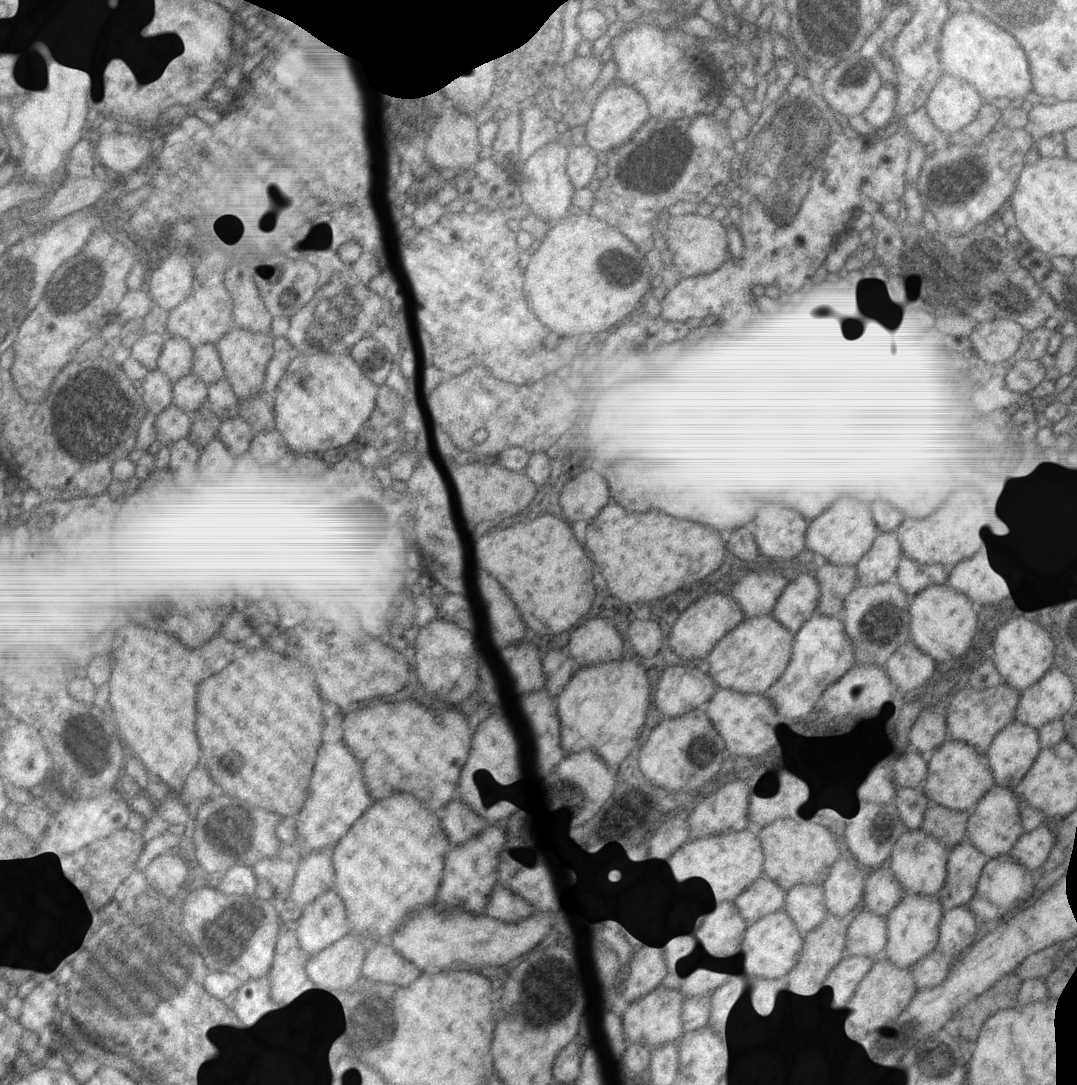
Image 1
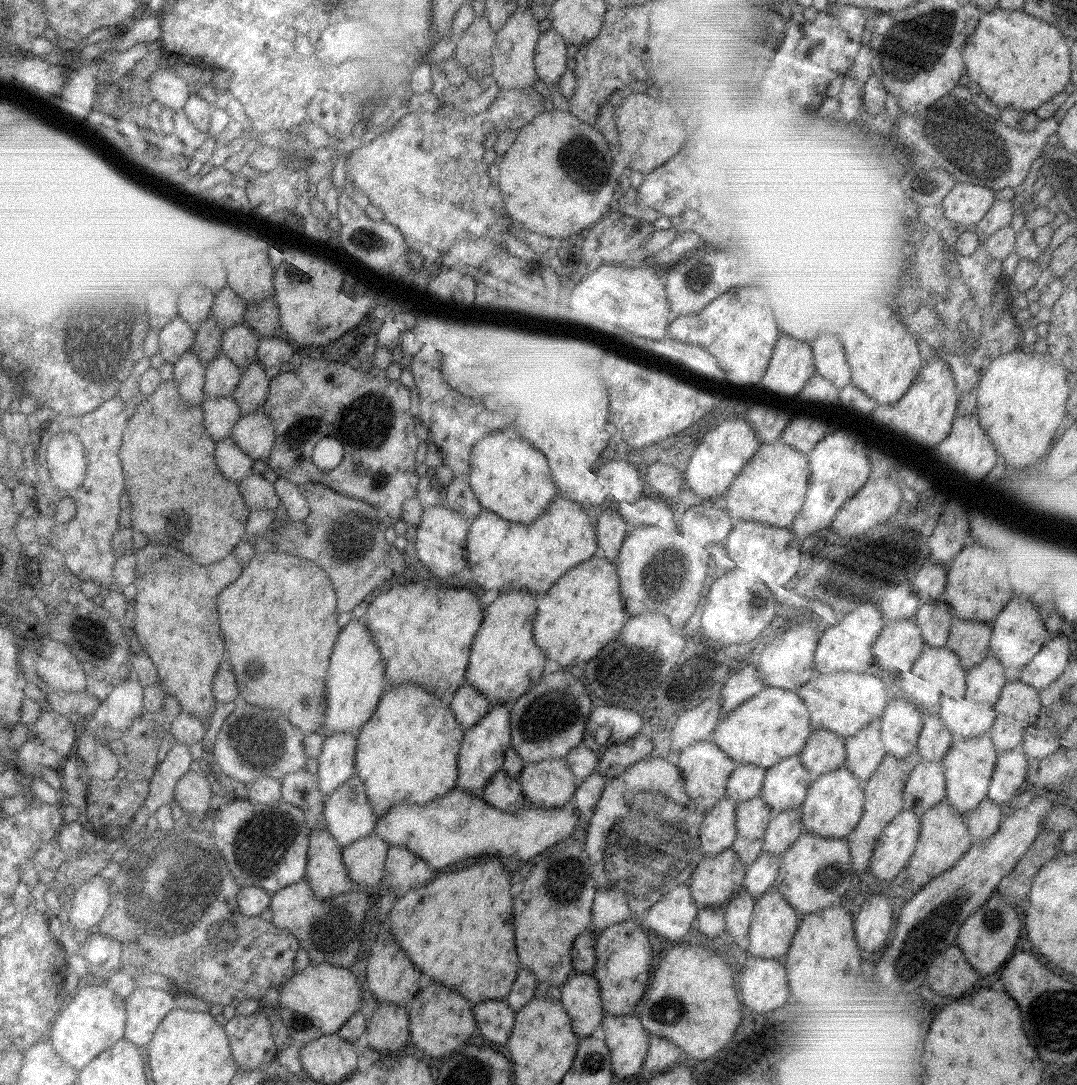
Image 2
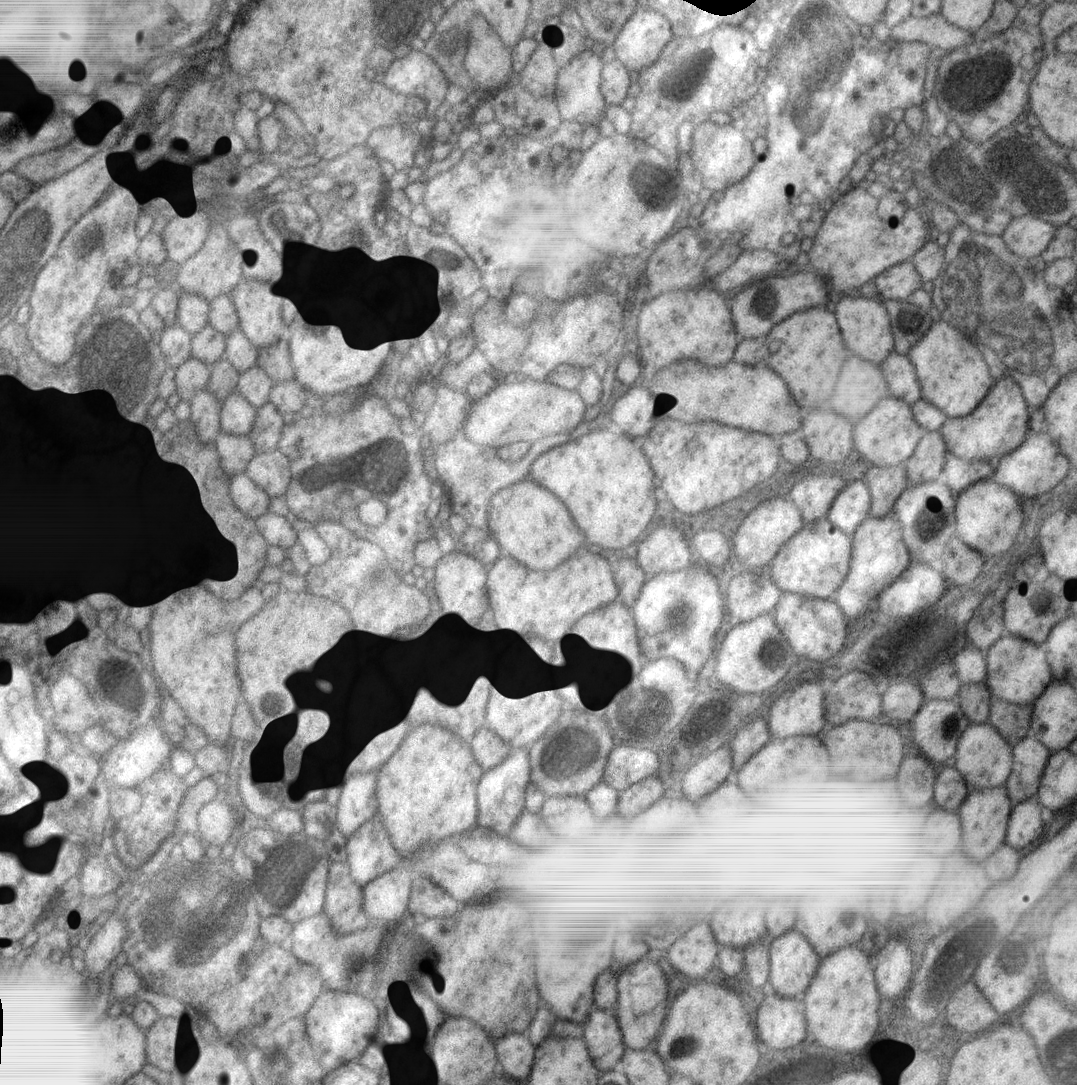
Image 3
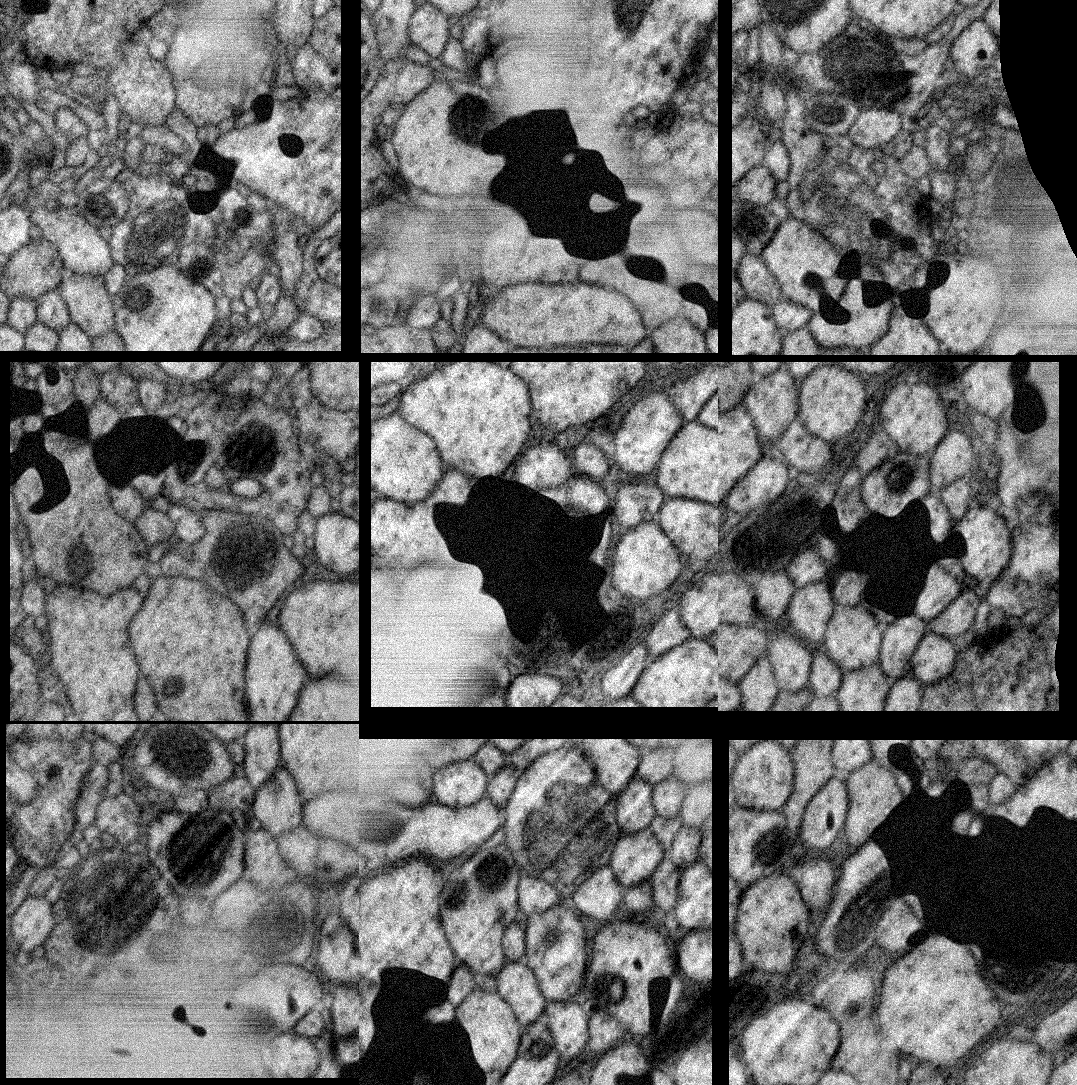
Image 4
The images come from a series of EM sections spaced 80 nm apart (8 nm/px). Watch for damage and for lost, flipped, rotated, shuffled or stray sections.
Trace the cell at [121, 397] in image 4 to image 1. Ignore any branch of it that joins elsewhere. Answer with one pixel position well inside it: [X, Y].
[235, 433]

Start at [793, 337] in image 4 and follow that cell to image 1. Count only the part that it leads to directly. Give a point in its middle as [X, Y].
[874, 568]

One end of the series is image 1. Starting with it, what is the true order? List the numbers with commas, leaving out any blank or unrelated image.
1, 3, 2, 4

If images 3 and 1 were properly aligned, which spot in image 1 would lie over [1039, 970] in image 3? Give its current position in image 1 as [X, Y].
[963, 1072]

